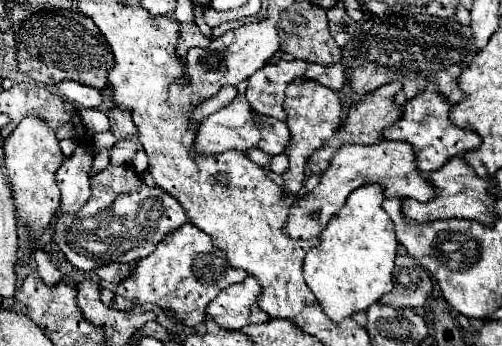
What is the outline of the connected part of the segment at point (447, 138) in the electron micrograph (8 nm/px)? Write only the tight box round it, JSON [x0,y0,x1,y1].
[383,82,481,172]

